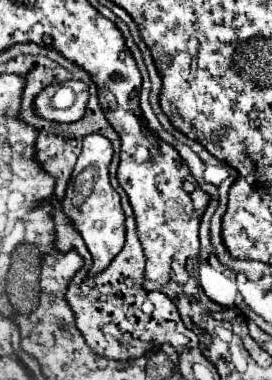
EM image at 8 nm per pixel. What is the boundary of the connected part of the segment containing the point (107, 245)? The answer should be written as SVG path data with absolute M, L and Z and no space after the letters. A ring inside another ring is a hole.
M77 175L73 179L73 191L65 191L65 197L61 199L61 209L67 215L67 219L73 223L77 233L83 237L91 257L93 265L89 275L99 275L107 269L107 265L115 259L115 255L125 245L125 217L121 211L121 201L117 191L89 191L89 179L93 179L93 187L101 187L97 179L105 179L105 175Z

